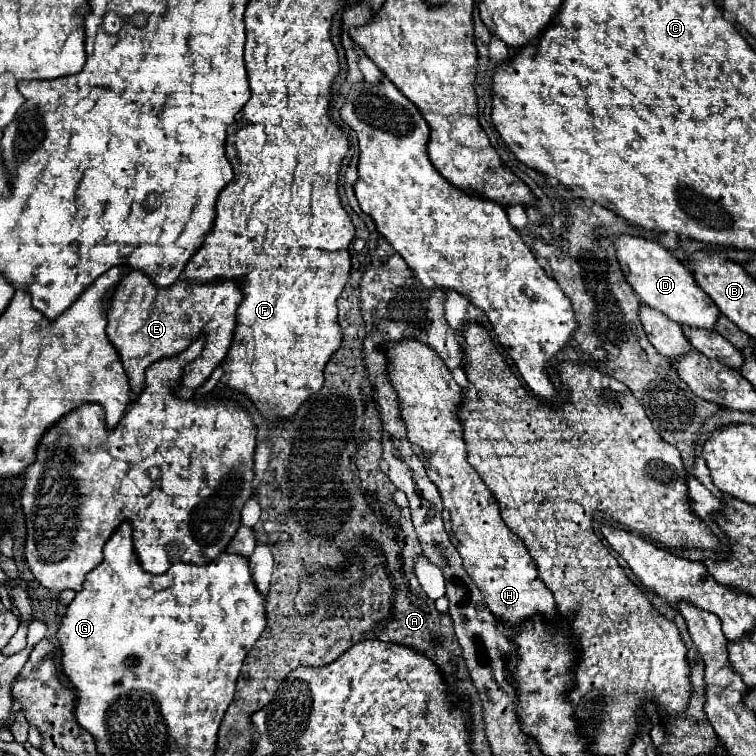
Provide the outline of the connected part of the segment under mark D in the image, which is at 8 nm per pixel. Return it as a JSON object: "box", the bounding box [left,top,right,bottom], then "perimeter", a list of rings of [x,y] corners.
{"box":[614,235,720,331],"perimeter":[[[620,235],[620,237],[616,237],[614,245],[616,245],[618,263],[626,275],[626,281],[632,285],[634,293],[638,295],[638,299],[644,305],[664,313],[668,319],[676,321],[684,329],[696,327],[696,329],[712,331],[716,327],[720,309],[698,287],[692,273],[670,251],[666,251],[656,241],[650,241],[644,237],[634,237],[634,235]]]}

